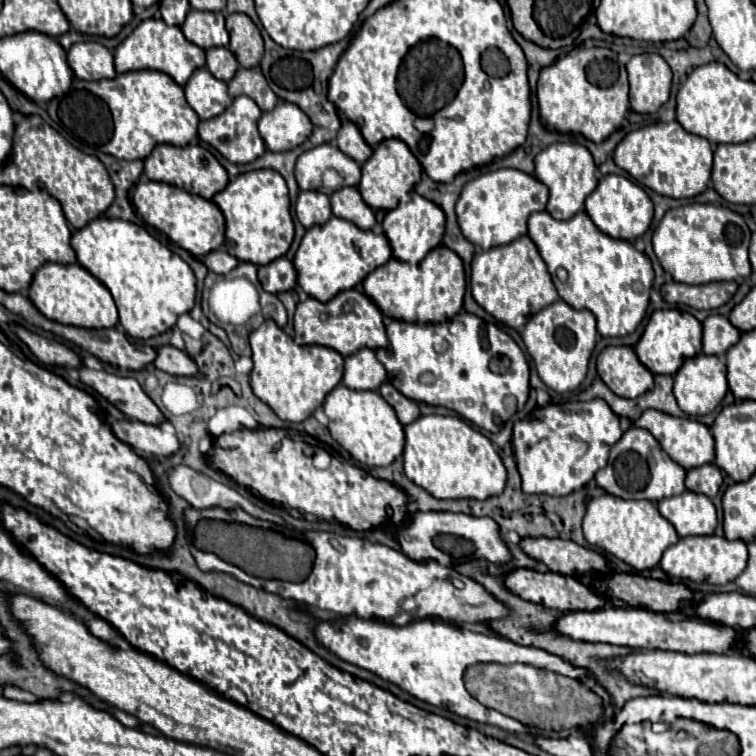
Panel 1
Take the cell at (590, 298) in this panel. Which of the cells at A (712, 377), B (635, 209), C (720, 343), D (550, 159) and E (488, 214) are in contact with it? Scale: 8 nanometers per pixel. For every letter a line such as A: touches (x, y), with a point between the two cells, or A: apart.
A: apart
B: touches (604, 232)
C: apart
D: touches (562, 220)
E: touches (537, 211)

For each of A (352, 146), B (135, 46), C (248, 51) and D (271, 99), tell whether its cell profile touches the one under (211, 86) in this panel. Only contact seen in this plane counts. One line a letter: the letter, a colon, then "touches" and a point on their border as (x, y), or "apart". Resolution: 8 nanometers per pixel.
A: apart
B: touches (192, 73)
C: apart
D: touches (228, 91)

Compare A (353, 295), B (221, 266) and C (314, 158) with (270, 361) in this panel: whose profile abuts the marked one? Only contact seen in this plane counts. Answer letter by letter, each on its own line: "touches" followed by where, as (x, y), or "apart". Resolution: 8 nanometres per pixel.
A: touches (317, 344)
B: apart
C: apart

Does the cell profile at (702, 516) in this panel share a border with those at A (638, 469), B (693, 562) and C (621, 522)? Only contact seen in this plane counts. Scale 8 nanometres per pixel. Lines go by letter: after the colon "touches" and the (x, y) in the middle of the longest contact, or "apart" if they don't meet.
A: touches (671, 496)
B: touches (696, 535)
C: touches (667, 520)

